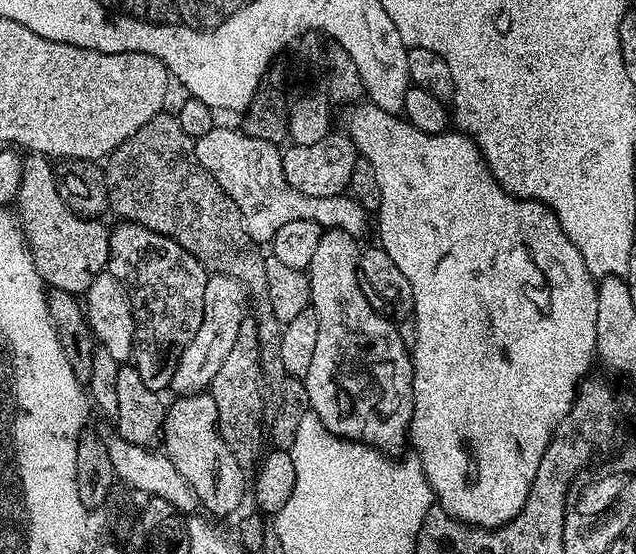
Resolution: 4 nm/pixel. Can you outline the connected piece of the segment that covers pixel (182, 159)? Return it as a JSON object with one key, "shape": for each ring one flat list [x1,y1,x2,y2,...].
{"shape":[[170,113,156,115,138,133,126,137,118,149,114,149,103,164,108,205,120,214,121,220,141,223,146,229,170,237,182,245,202,266,213,275,234,277,243,285,254,312,258,341,260,342,260,374,267,390,273,391,270,403,276,406,276,420,272,431,280,435,284,427,294,423,292,403,307,400,303,382,286,373,280,352,282,325,274,317,270,305,270,289,266,289,266,255,261,244,255,243,246,233,246,225,238,205,214,177,198,161,194,140,182,131,177,116]]}

